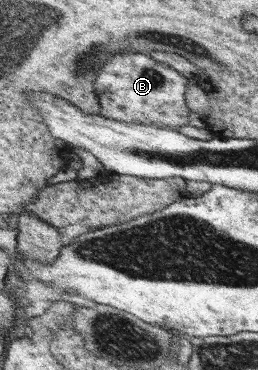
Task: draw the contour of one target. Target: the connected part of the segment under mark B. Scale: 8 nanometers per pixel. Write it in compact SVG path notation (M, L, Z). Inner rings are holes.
M138 52L112 54L103 65L95 89L101 98L101 115L116 121L176 129L190 123L190 108L184 94L186 76L177 69Z

